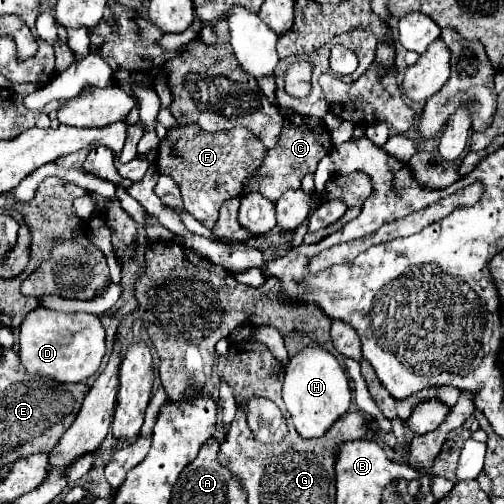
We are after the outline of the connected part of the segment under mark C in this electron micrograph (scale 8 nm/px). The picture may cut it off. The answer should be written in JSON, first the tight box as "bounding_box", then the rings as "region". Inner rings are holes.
{"bounding_box":[243,115,333,201],"region":[[[293,115],[293,121],[287,117],[277,147],[267,151],[267,157],[263,159],[263,165],[259,167],[257,175],[253,179],[249,179],[249,183],[245,183],[243,195],[249,193],[249,191],[257,191],[257,193],[265,195],[267,199],[277,201],[283,195],[283,191],[301,189],[301,179],[307,173],[315,173],[319,161],[325,155],[329,155],[331,149],[333,149],[333,143],[331,143],[331,133],[329,131],[307,127],[303,117],[299,117],[299,115]]]}

